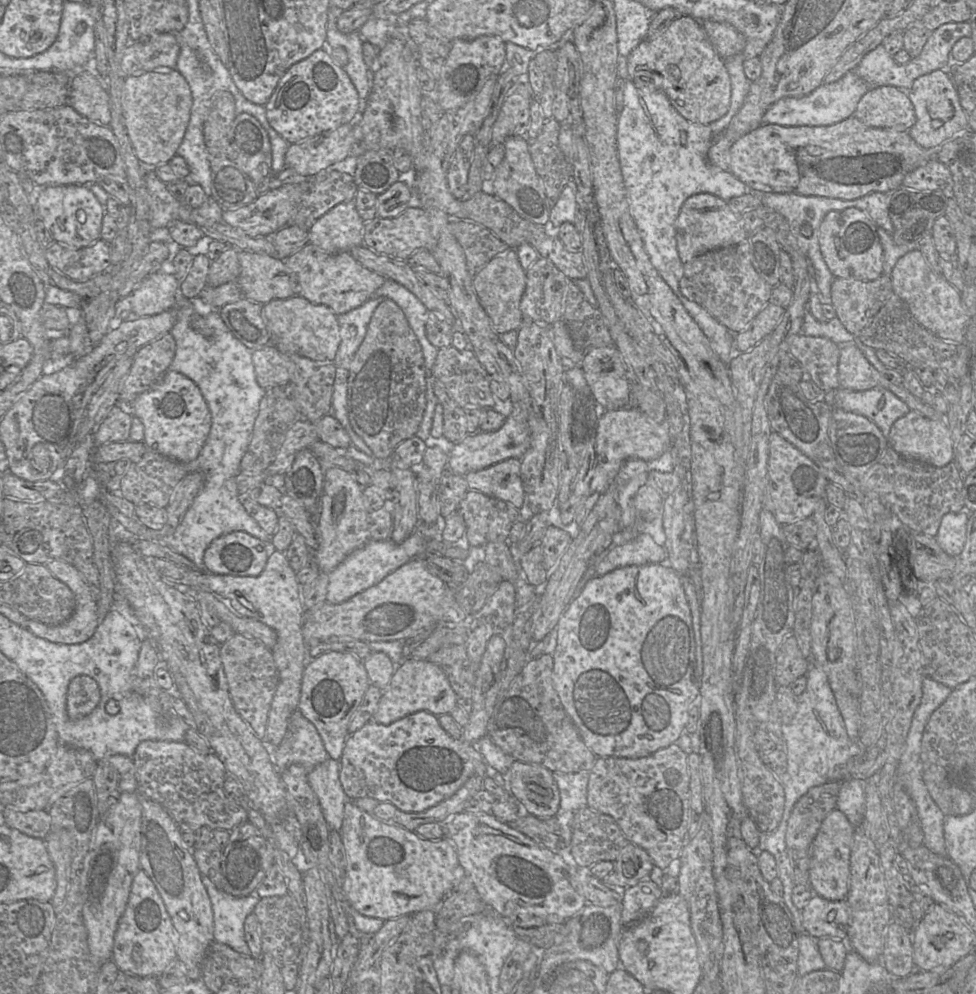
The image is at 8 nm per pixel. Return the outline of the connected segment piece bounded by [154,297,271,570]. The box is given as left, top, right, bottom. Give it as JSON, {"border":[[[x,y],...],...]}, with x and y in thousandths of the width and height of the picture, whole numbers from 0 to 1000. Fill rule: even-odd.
{"border":[[[182,299],[180,323],[174,333],[180,351],[173,372],[190,377],[204,389],[216,415],[215,436],[204,459],[188,467],[192,476],[206,475],[209,488],[184,528],[175,537],[167,538],[158,545],[175,551],[198,565],[202,572],[208,573],[209,556],[223,540],[250,534],[269,545],[277,545],[278,539],[253,516],[242,487],[246,466],[257,444],[265,407],[273,392],[263,383],[258,352],[239,337],[223,312],[209,311],[209,319],[217,331],[217,338],[209,339],[196,330],[195,321],[204,310],[207,309],[202,302]]]}

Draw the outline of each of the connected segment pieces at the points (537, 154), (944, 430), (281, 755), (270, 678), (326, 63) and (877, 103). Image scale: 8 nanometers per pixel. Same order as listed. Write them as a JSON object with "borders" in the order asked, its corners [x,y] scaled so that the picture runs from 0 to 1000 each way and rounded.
{"borders":[[[[564,118],[558,121],[550,138],[542,143],[542,153],[556,183],[564,210],[570,206],[578,188],[587,179],[587,166],[573,149],[574,128],[575,124]]],[[[933,412],[915,426],[909,443],[911,449],[929,462],[957,470],[966,470],[977,463],[974,435],[968,422],[952,422]]],[[[304,714],[296,723],[294,738],[277,763],[284,775],[306,769],[317,778],[338,761],[323,730]]],[[[240,637],[225,649],[225,660],[240,712],[262,740],[270,743],[278,707],[286,688],[286,676],[279,655],[266,644]]],[[[330,48],[299,65],[287,78],[270,107],[277,126],[300,145],[363,124],[369,99],[358,75],[343,63],[338,50]]],[[[916,87],[892,89],[881,100],[875,118],[894,129],[930,132],[939,123],[929,93]]]]}

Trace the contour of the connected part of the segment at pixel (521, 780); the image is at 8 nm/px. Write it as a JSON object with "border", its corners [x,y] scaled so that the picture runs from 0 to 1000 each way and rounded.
{"border":[[[527,766],[517,781],[522,797],[537,817],[553,824],[569,822],[574,796],[565,775],[549,768]]]}

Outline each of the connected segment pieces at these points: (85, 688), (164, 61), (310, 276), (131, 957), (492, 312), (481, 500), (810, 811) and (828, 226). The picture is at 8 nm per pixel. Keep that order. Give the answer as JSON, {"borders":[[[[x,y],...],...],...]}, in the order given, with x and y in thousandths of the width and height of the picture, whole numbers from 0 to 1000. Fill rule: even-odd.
{"borders":[[[[88,679],[73,684],[69,695],[68,714],[73,724],[91,720],[101,709],[103,694],[100,687]]],[[[170,32],[155,37],[152,44],[135,42],[123,61],[124,76],[141,76],[161,69],[179,69],[184,46],[180,34]]],[[[318,244],[296,258],[292,265],[301,278],[303,297],[322,306],[333,307],[344,317],[367,310],[382,300],[395,282],[390,276],[367,265],[358,254],[336,255]]],[[[145,874],[136,883],[132,904],[117,941],[115,966],[123,977],[142,984],[161,983],[181,966],[180,938],[175,923],[158,888]]],[[[522,251],[506,259],[485,279],[485,283],[488,296],[506,332],[511,337],[531,332],[537,322],[533,303],[539,290],[539,272],[534,268],[529,251]]],[[[482,492],[468,515],[476,524],[474,544],[482,551],[495,551],[501,545],[520,544],[526,527],[533,522],[532,513],[522,505]]],[[[847,786],[844,789],[830,793],[815,808],[805,835],[805,852],[813,874],[816,889],[830,890],[829,872],[831,866],[831,850],[846,821],[857,813],[862,786]]],[[[879,209],[848,213],[840,225],[839,247],[855,279],[894,283],[905,277],[905,253],[899,227]]]]}

